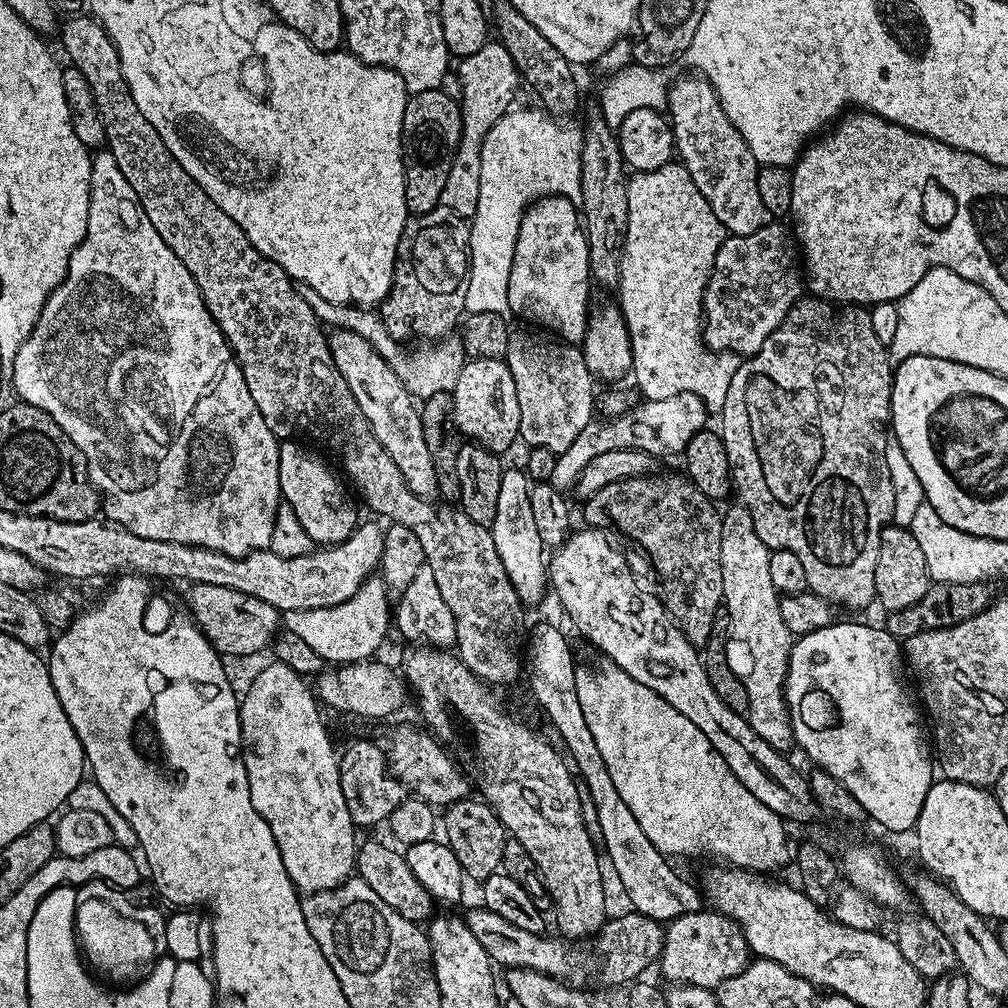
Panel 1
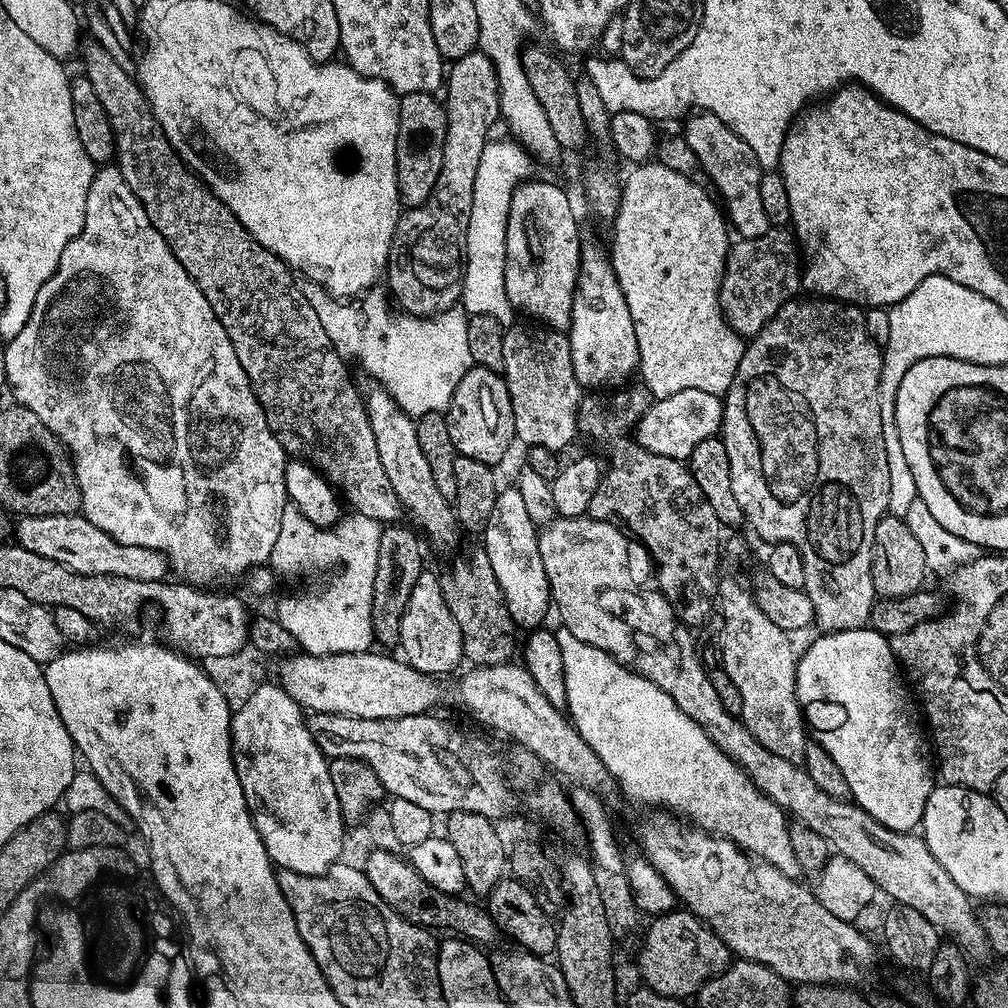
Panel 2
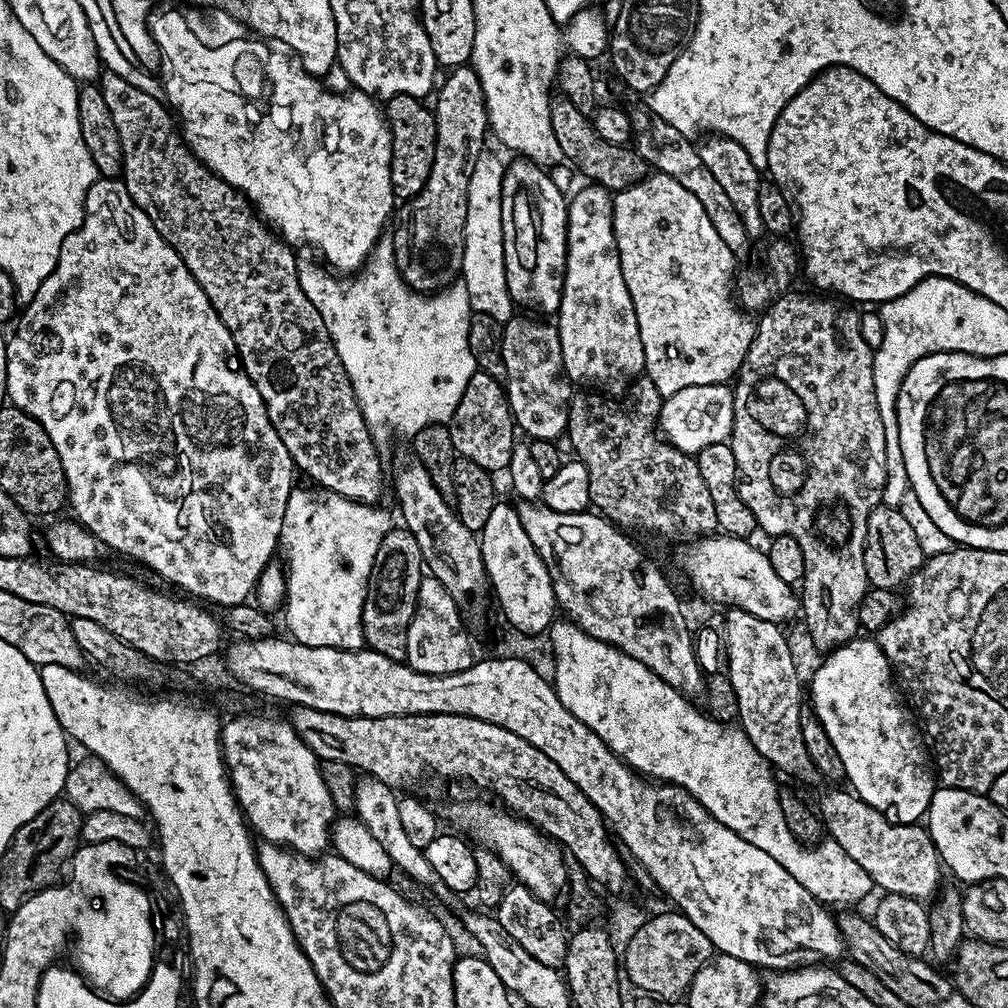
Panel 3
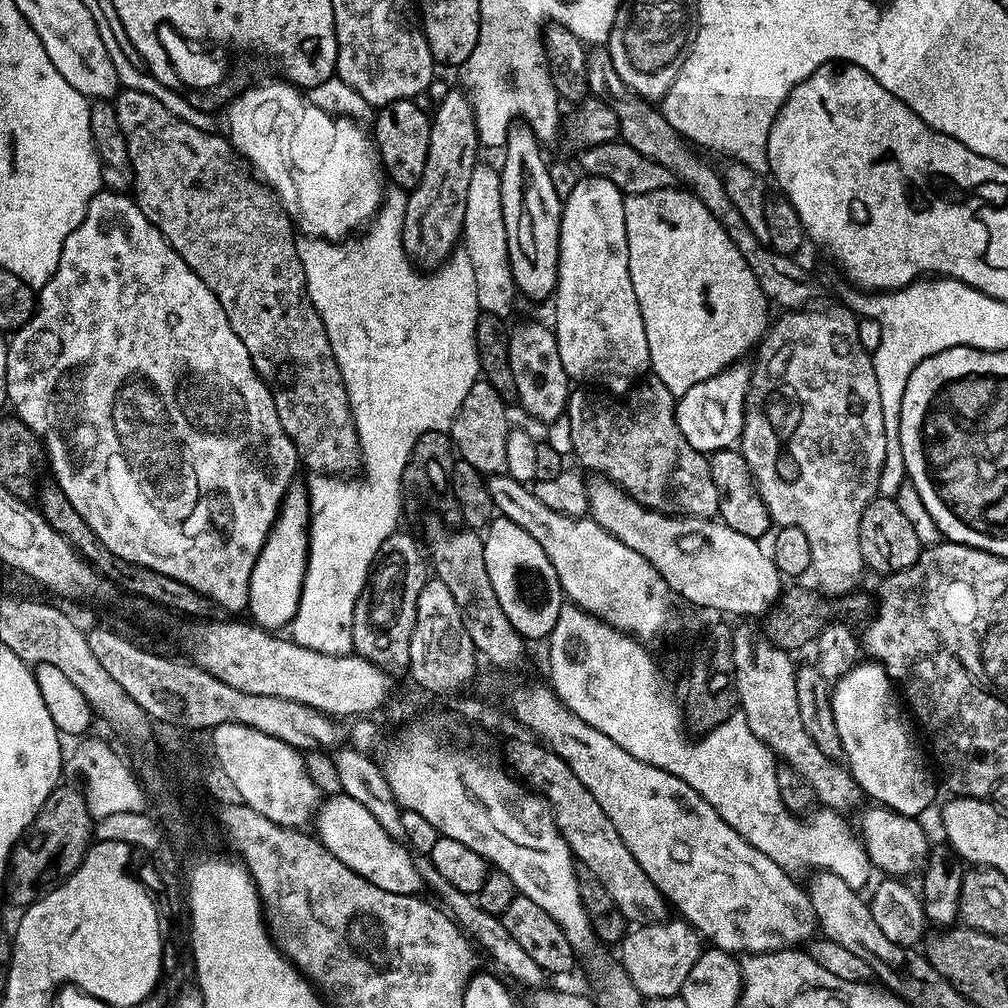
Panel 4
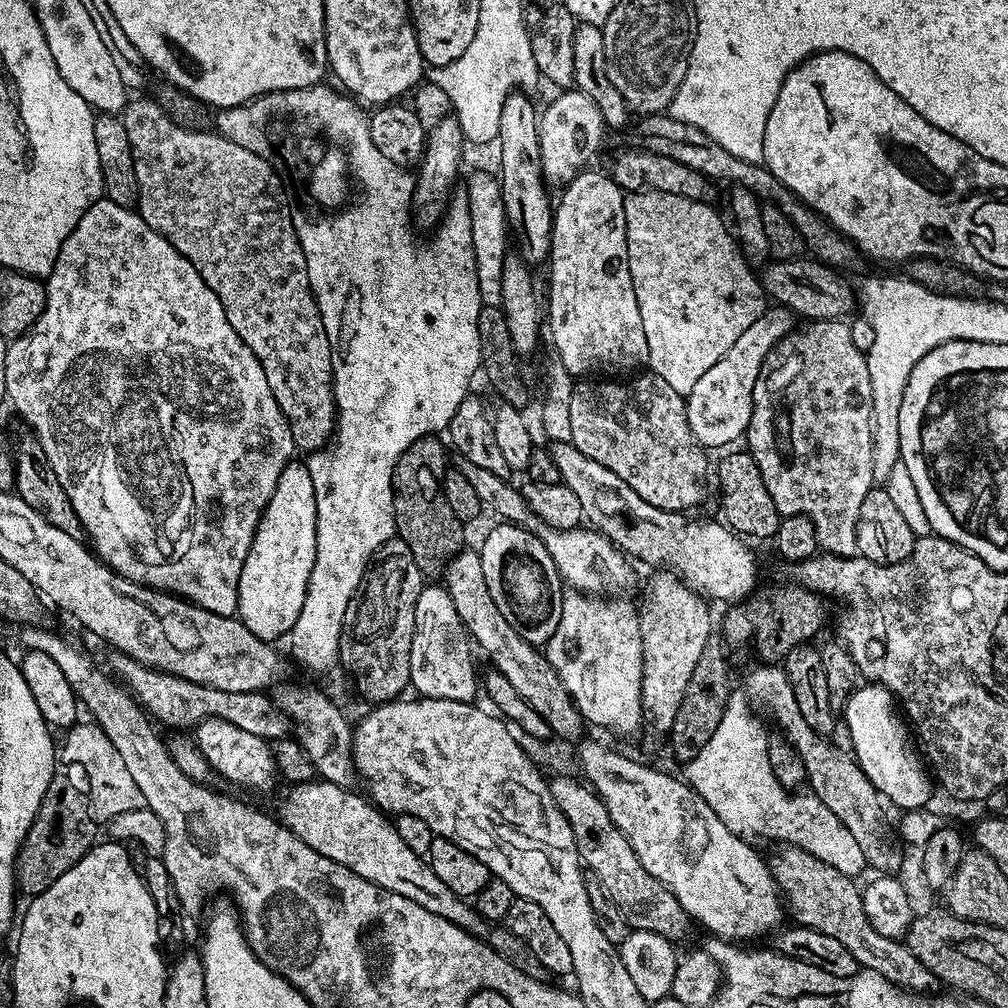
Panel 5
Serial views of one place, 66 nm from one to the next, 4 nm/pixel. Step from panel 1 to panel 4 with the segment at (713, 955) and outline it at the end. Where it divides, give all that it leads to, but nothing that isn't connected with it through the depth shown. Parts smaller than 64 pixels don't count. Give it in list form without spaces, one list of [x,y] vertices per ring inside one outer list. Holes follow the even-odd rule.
[[[665,918],[659,924],[633,927],[618,945],[621,966],[626,970],[630,982],[634,982],[640,995],[648,1000],[679,996],[686,974],[690,974],[702,951],[700,933],[683,918],[672,919]]]

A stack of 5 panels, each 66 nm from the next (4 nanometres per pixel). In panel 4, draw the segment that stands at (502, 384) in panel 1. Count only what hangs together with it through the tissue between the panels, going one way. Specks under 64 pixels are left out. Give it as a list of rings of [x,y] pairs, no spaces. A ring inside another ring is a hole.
[[[480,378],[474,386],[470,386],[470,394],[462,402],[458,414],[454,418],[450,435],[459,459],[470,462],[479,472],[488,476],[498,476],[507,473],[506,442],[510,431],[506,402],[490,386],[487,380]]]

